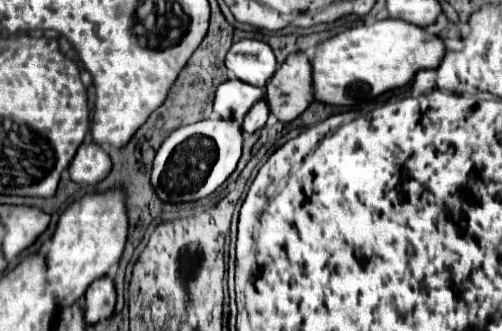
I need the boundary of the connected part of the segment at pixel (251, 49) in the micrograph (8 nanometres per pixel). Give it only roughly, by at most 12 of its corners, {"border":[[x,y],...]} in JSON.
{"border":[[256,38],[230,46],[226,68],[264,88],[276,72],[272,48]]}

